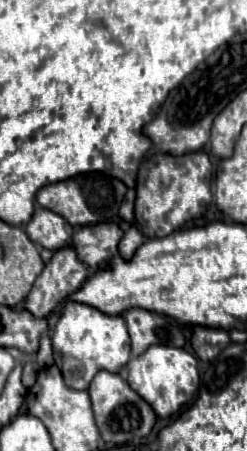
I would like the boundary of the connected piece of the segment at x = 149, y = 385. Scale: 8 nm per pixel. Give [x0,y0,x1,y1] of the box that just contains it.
[128,346,200,418]

